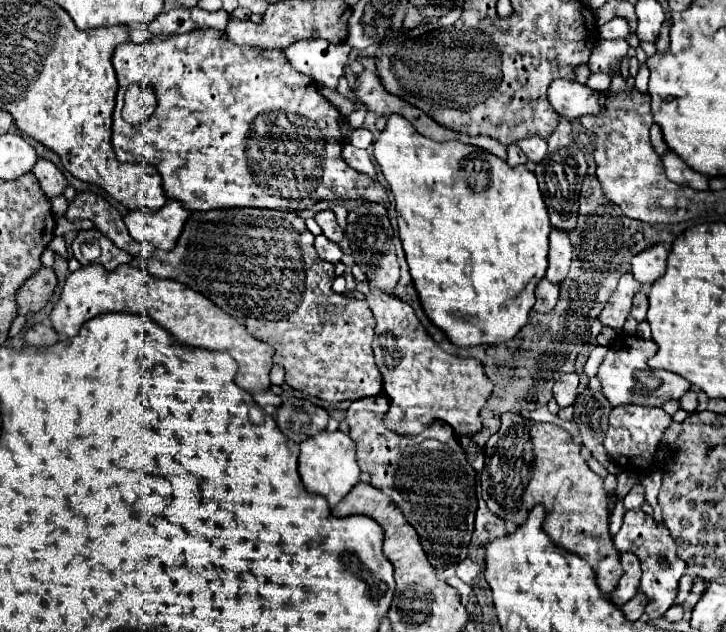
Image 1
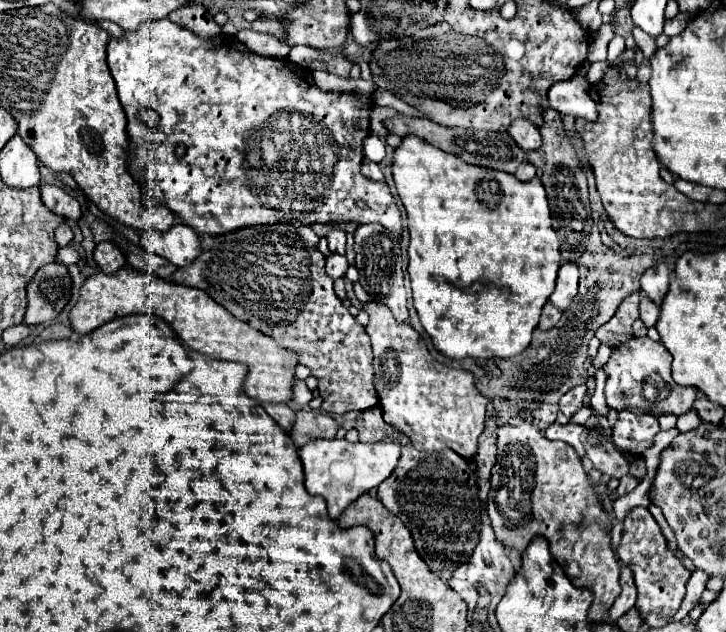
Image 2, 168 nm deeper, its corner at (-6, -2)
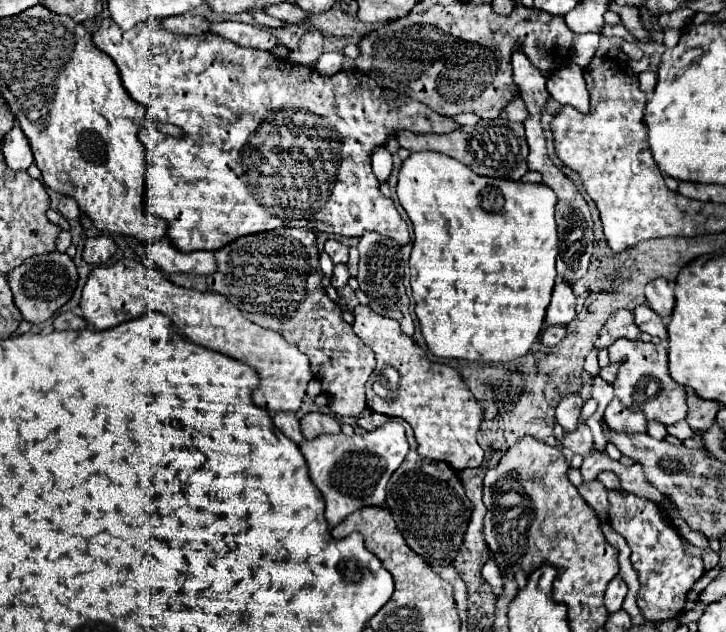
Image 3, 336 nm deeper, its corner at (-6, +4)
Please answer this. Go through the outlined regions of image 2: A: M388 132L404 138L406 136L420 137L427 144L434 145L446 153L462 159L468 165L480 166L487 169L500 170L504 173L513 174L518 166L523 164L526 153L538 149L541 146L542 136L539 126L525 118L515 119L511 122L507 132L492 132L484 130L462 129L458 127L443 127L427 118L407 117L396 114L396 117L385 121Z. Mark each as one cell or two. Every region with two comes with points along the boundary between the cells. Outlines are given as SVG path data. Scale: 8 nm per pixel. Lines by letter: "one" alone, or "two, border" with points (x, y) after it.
A: two, border (506, 132), (515, 142), (525, 153)

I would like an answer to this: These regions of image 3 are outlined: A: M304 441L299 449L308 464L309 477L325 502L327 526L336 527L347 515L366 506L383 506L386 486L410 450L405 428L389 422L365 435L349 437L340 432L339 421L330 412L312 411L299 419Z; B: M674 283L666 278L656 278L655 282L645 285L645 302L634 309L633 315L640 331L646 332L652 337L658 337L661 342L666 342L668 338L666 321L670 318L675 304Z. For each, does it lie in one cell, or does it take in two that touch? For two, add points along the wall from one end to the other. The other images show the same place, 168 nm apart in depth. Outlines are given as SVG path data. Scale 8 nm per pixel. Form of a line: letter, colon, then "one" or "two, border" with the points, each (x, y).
A: two, border (340, 432), (318, 434), (313, 438), (305, 440)
B: two, border (645, 301), (657, 314), (666, 320)

